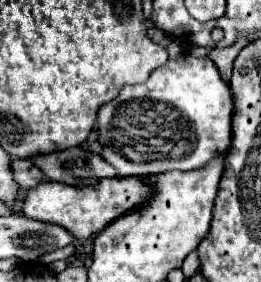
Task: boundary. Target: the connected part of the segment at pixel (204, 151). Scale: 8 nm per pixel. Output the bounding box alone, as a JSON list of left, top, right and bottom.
[97,54,233,178]

